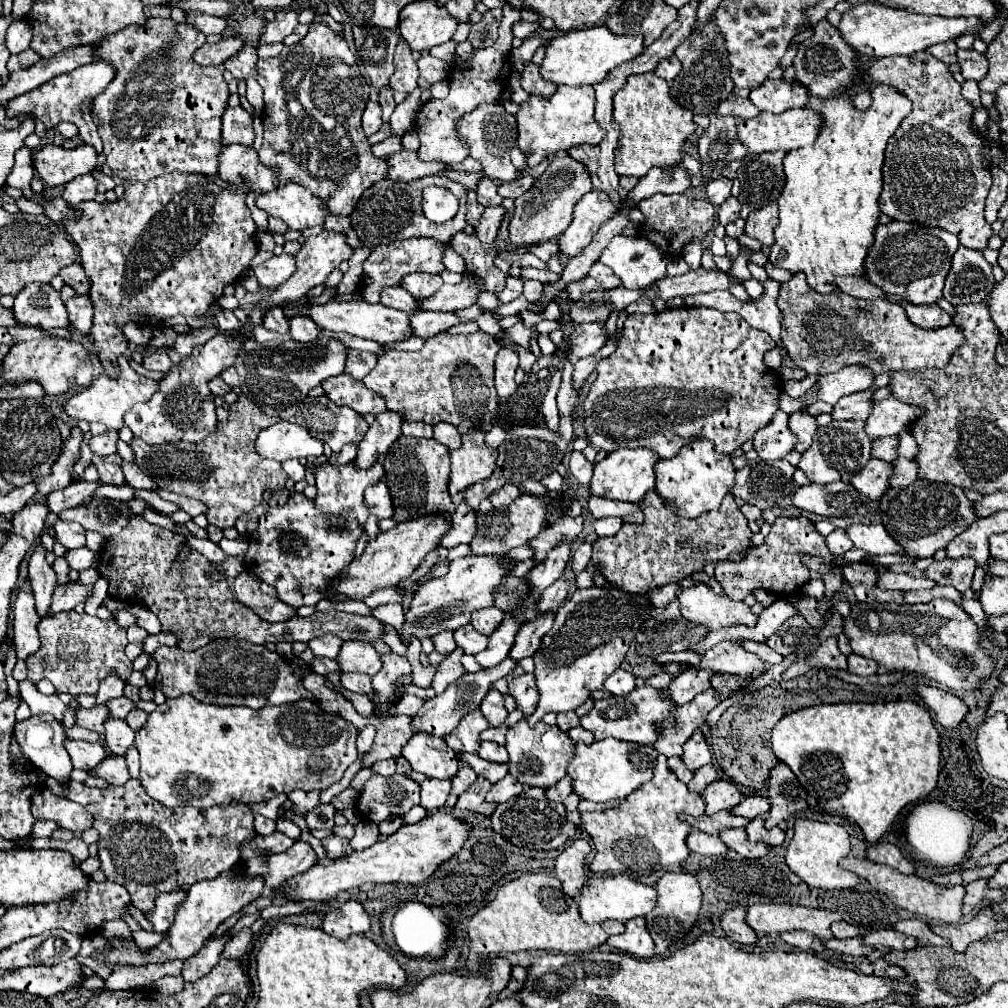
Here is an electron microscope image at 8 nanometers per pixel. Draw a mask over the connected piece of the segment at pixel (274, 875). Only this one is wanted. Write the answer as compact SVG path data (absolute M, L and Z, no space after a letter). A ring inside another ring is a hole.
M297 840L287 852L273 854L267 860L263 860L263 858L245 860L247 872L251 876L261 874L265 878L267 888L281 886L281 882L285 882L285 878L297 876L297 874L309 870L309 866L313 866L313 864L315 864L315 850L305 840Z

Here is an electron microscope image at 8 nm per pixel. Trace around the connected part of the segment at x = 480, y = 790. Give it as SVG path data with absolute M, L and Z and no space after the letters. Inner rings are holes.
M477 778L477 782L467 790L467 792L463 792L461 796L459 796L459 800L457 800L457 808L461 808L461 810L473 810L473 812L479 812L479 814L493 814L493 810L495 810L495 802L487 802L485 800L485 794L489 792L489 788L491 788L491 782L489 780L485 780L485 778Z

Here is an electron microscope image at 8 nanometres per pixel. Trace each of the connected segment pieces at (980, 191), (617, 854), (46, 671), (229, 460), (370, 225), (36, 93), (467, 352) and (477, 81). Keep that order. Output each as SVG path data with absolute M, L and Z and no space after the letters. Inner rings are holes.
M921 50L913 56L891 56L891 58L879 58L875 60L865 74L863 88L855 90L851 94L851 102L857 110L865 112L871 106L871 92L867 84L889 84L897 92L905 94L905 98L911 100L913 110L903 118L897 132L891 136L885 152L885 164L883 164L883 192L879 196L879 208L883 214L887 214L891 220L901 222L913 222L923 226L937 226L943 228L959 238L959 242L967 248L985 250L989 238L993 236L991 224L987 224L983 210L985 210L985 198L991 188L991 170L985 166L985 140L981 134L971 126L973 120L973 106L965 102L961 96L961 84L953 78L947 64L933 58L929 52Z
M659 756L657 770L653 778L643 784L639 790L631 792L619 806L605 812L583 812L583 828L595 842L595 858L591 862L591 872L597 876L625 874L633 880L647 878L659 872L663 866L681 864L687 860L689 850L685 838L691 832L691 826L683 822L681 814L703 814L705 802L701 796L687 790L683 782L667 768L667 758Z
M71 610L41 618L37 630L41 646L25 660L27 678L31 682L39 682L43 678L49 680L55 686L57 694L97 694L103 678L117 676L125 682L133 672L133 664L125 656L127 634L123 628L117 626L115 620L99 620L97 616L77 614L75 610Z
M239 394L237 402L229 404L229 418L217 424L217 430L199 444L175 442L149 446L143 440L133 438L131 448L135 452L135 462L143 472L147 472L163 490L185 494L187 498L201 500L207 510L209 524L221 530L235 526L235 520L253 510L263 502L265 490L283 490L287 474L279 462L261 458L255 450L255 438L263 428L281 422L281 418L267 416L259 410L245 394Z
M425 176L413 182L393 182L393 180L381 180L377 184L373 184L369 190L363 192L361 200L357 202L353 214L351 214L351 224L353 230L357 232L357 236L365 242L365 246L375 246L375 244L385 244L385 242L397 242L397 240L407 240L407 238L415 238L415 236L431 236L443 244L449 244L453 234L459 234L461 230L465 230L465 194L467 188L463 188L461 184L453 182L453 180L445 180L439 176ZM429 184L437 184L437 186L445 186L447 190L451 190L457 198L459 198L459 212L445 224L435 224L429 222L423 216L421 210L421 190Z
M95 60L91 64L75 68L73 72L61 74L27 94L13 98L7 106L7 116L13 118L15 114L33 114L47 128L55 128L59 122L73 122L79 128L81 138L85 142L89 142L91 146L95 146L97 152L103 152L103 144L97 134L97 124L93 124L93 116L89 114L89 106L93 106L93 98L97 98L97 94L101 94L101 90L105 90L105 86L109 86L109 82L113 82L113 78L115 78L113 66L109 66L109 62Z
M477 330L473 334L439 332L437 336L429 338L419 352L389 350L383 356L379 356L377 366L369 372L369 376L363 378L363 384L375 394L381 394L387 402L387 410L401 412L403 420L423 420L427 424L451 422L465 430L479 428L483 424L491 424L499 410L497 390L493 384L493 374L495 374L493 364L497 350L499 350L499 342L495 340L495 336L483 330Z
M505 4L503 18L499 24L499 38L495 40L495 44L491 48L477 48L467 60L457 58L451 64L449 96L443 100L429 100L427 104L423 104L417 116L417 122L415 122L419 140L421 140L421 148L417 150L421 160L437 160L437 162L453 164L453 162L463 162L469 156L469 146L465 146L465 142L457 138L457 118L463 118L465 114L475 110L481 102L491 102L491 104L499 102L499 96L505 90L505 80L509 76L509 54L513 48L511 46L513 42L511 24L519 20L521 20L519 10L513 10L513 6Z

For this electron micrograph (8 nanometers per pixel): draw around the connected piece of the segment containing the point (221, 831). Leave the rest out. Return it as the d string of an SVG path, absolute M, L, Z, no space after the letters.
M47 778L45 786L53 790L53 794L69 798L81 804L93 818L95 828L99 830L99 858L101 870L105 872L107 880L125 886L131 894L131 904L139 908L145 916L153 912L155 898L163 892L173 892L179 888L189 888L199 880L209 880L219 876L221 872L229 870L241 860L241 846L247 840L257 836L253 828L253 812L247 804L231 802L229 806L215 806L215 808L191 808L191 806L161 806L161 802L153 802L145 788L141 788L139 780L131 778L125 786L107 786L107 788L89 788L81 782L57 782L55 778Z

